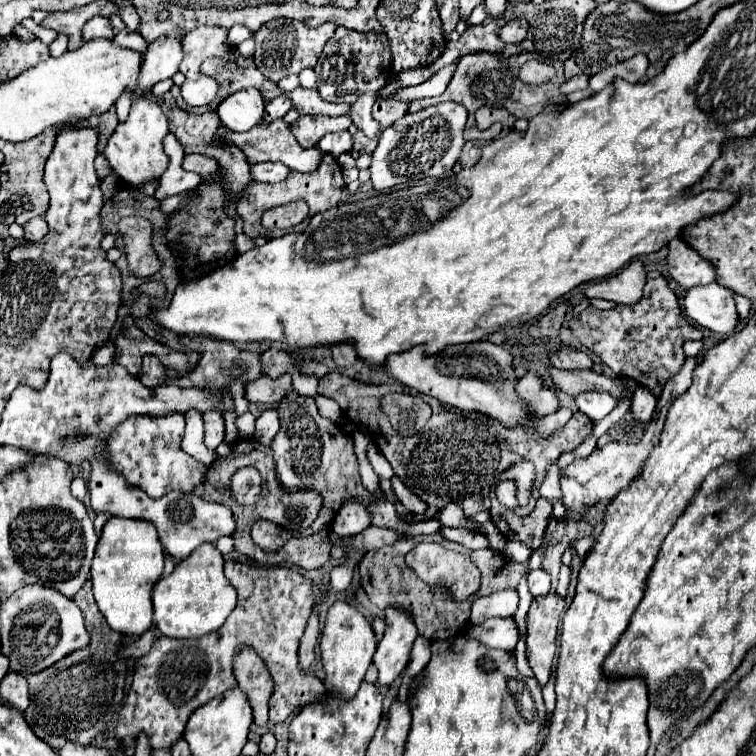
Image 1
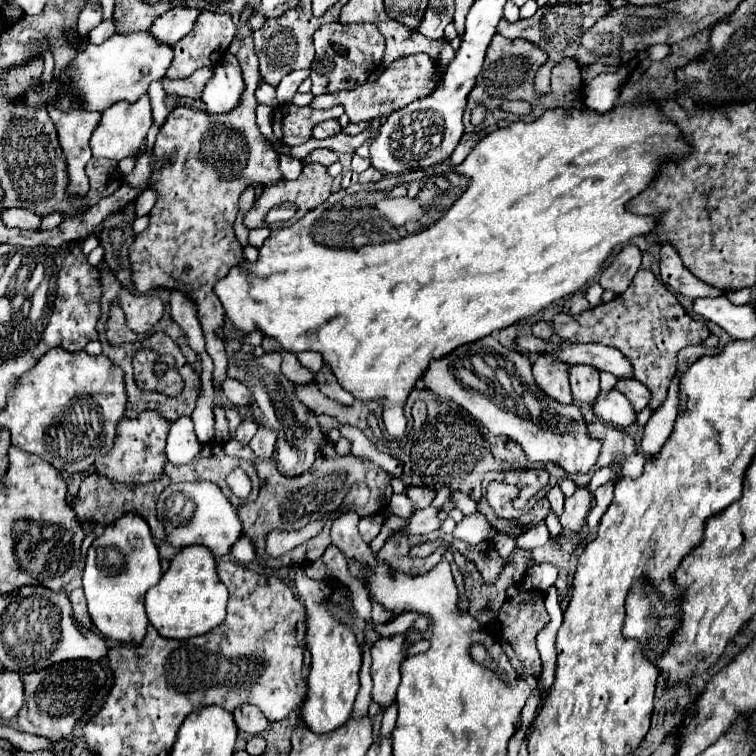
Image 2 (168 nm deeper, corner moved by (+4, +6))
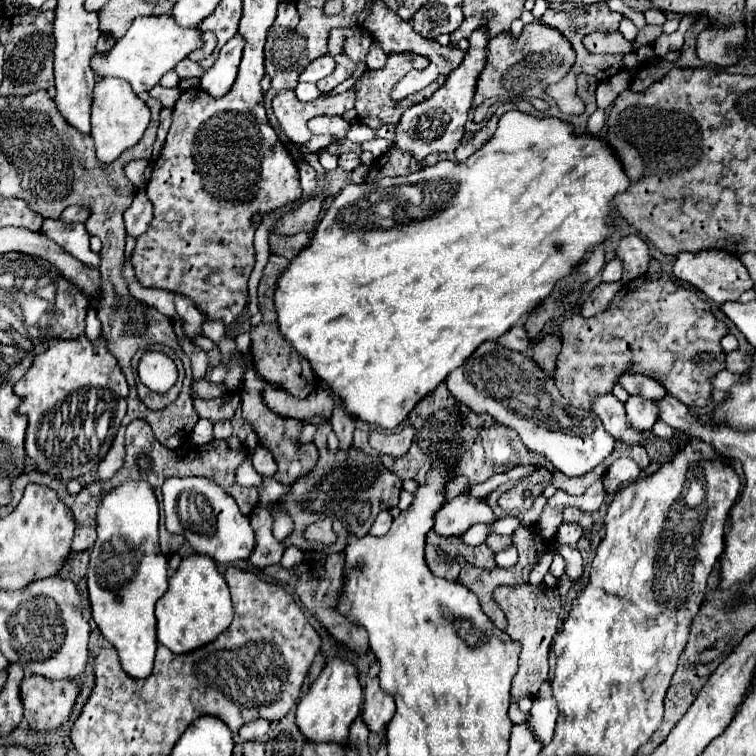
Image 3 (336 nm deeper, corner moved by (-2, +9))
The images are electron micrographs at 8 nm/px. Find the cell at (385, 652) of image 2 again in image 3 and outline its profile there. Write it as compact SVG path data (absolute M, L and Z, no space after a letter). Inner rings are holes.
M378 662L370 666L368 678L366 678L366 688L364 688L364 704L362 704L362 720L368 726L370 732L378 734L386 728L386 724L392 720L396 704L390 694L380 690L378 682Z

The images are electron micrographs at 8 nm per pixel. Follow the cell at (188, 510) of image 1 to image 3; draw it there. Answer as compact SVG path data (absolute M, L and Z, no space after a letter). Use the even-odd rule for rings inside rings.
M168 478L162 484L166 530L184 536L196 554L206 554L218 564L246 560L254 552L256 540L250 520L240 514L232 496L206 478Z

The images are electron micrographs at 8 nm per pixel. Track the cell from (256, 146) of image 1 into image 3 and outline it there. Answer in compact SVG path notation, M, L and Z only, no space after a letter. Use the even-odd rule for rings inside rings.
M346 152L346 154L342 154L340 156L340 162L338 162L344 170L348 170L348 172L352 172L354 168L358 168L362 162L360 162L360 154L358 152Z

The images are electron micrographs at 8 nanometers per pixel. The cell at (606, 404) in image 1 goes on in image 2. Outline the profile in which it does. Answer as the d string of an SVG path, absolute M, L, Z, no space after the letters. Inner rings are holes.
M616 389L600 393L592 403L592 411L602 421L614 423L614 427L628 427L636 421L636 411L630 407L630 401Z

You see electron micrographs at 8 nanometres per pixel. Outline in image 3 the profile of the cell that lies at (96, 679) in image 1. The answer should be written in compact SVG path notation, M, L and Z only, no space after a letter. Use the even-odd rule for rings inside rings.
M30 676L20 684L24 718L36 732L52 732L68 720L76 702L78 684L74 680L46 680Z

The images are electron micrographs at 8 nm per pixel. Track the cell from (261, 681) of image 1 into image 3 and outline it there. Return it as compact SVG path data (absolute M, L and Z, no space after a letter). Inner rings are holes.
M256 720L256 722L252 722L252 724L246 724L246 726L242 726L240 728L240 732L238 732L238 736L244 740L244 742L248 742L248 740L260 740L266 732L268 732L268 722L266 720Z

